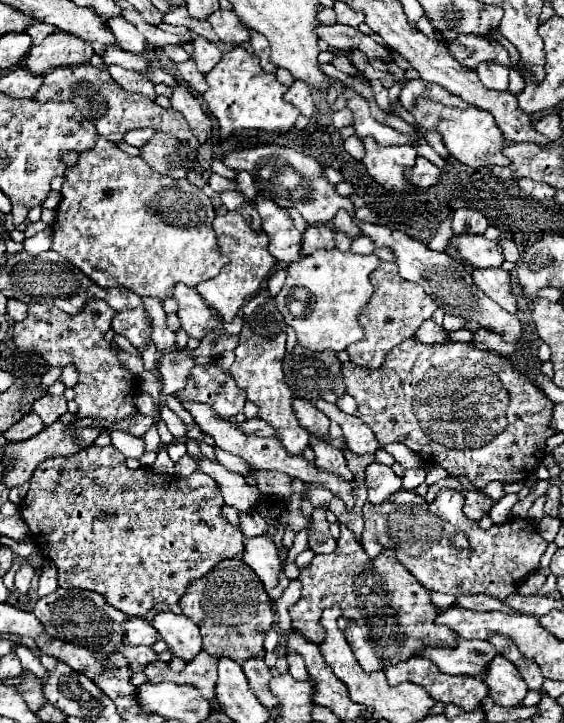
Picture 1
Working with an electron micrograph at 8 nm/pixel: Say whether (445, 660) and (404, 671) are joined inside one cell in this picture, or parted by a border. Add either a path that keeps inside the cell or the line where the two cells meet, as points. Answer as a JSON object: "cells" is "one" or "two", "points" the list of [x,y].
{"cells":"two","points":[[419,655],[423,659],[432,661],[443,673],[481,677]]}

